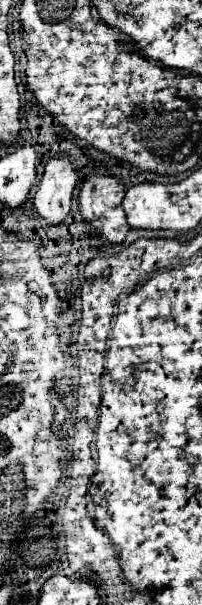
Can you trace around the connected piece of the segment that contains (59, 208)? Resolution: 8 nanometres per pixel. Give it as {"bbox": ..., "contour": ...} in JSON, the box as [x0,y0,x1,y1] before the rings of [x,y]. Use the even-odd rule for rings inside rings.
{"bbox":[32,155,78,223],"contour":[[[68,155],[48,159],[42,181],[32,197],[36,211],[48,223],[62,223],[70,213],[72,191],[78,183],[78,173]]]}

